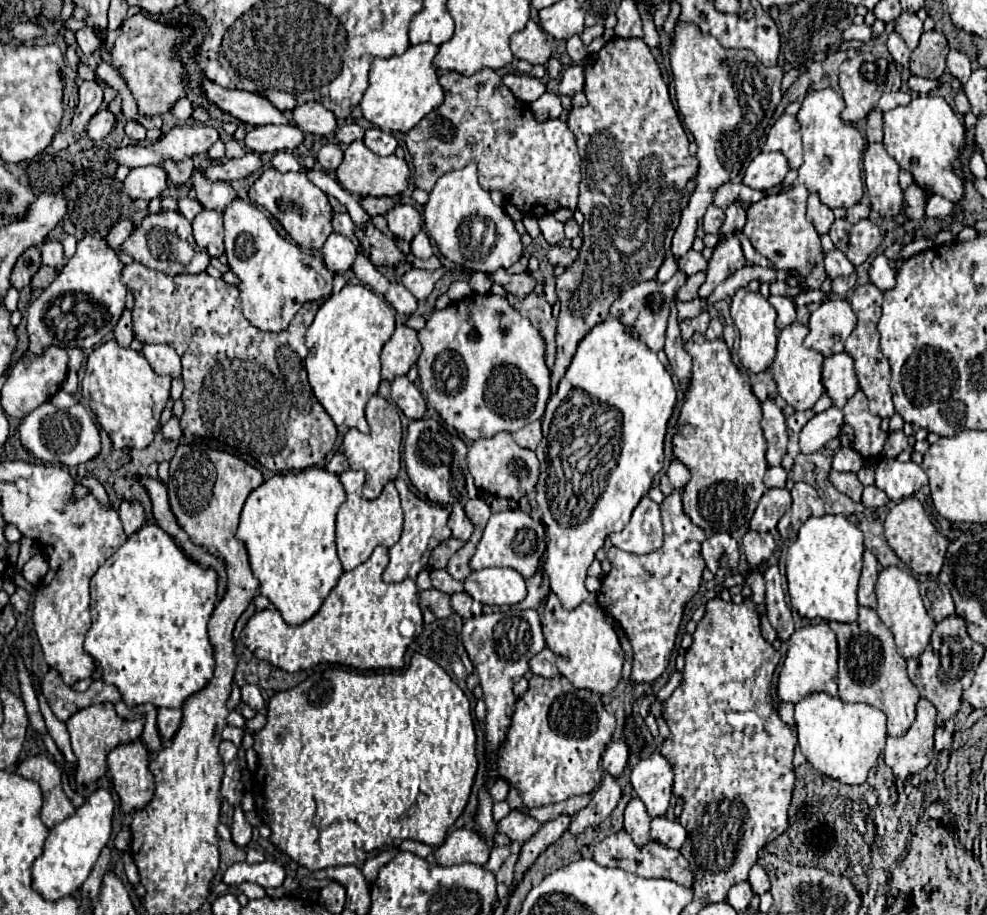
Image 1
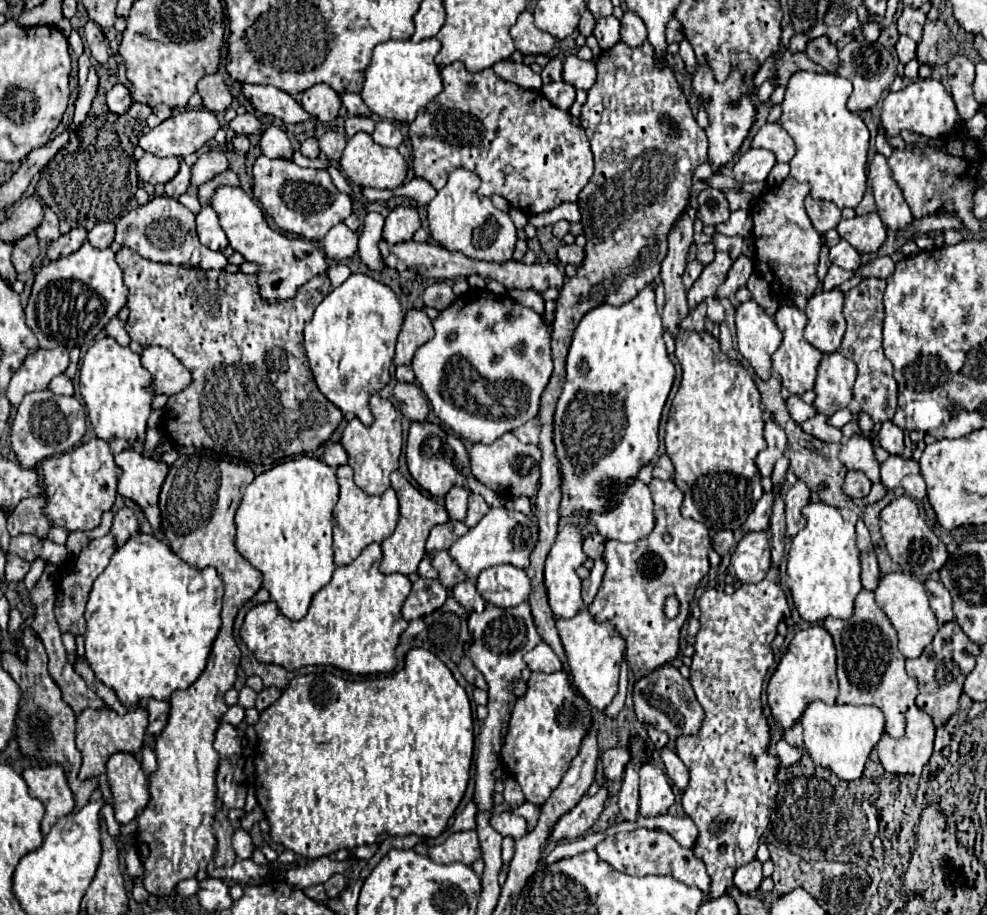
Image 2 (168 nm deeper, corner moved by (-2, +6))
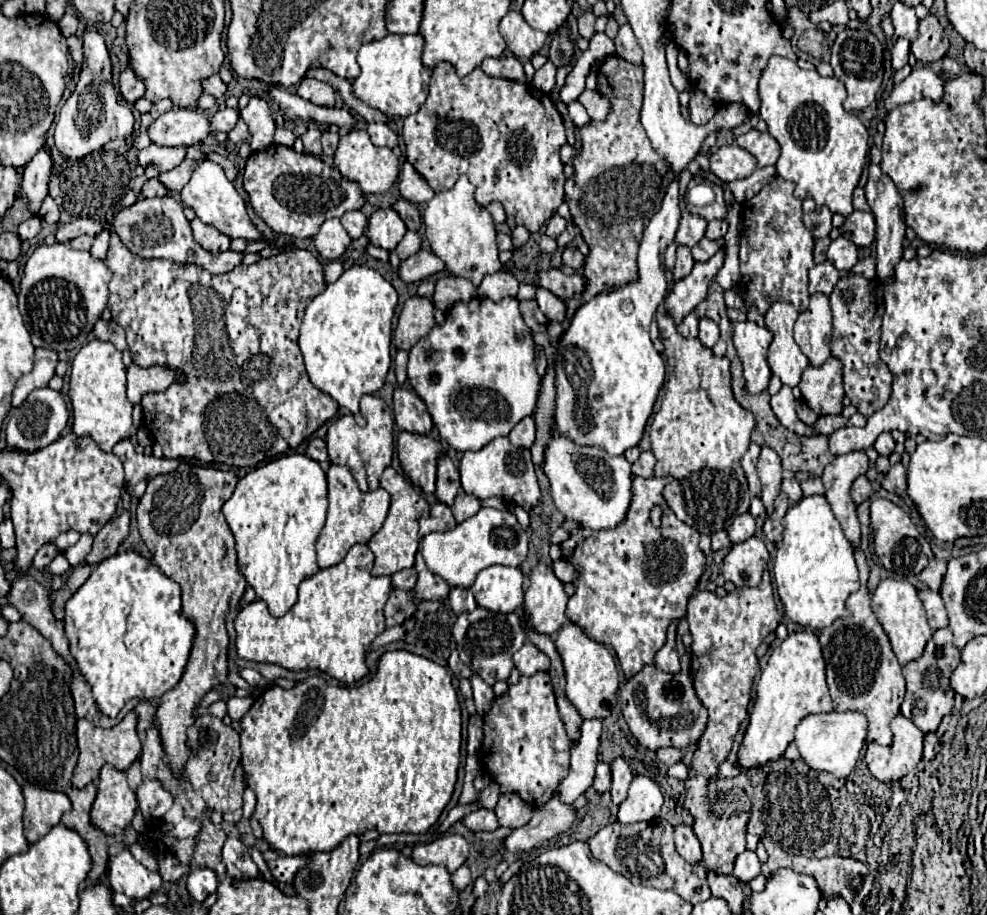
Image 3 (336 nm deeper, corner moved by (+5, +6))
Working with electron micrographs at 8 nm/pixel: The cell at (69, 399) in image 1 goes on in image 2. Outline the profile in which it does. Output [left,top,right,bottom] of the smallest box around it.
[50,374,74,396]

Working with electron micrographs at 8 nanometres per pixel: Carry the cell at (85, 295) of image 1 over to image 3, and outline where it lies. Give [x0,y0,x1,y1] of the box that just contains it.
[19,244,111,352]

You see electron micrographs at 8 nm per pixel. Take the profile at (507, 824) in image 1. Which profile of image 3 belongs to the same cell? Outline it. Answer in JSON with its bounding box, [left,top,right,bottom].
[463,808,499,832]

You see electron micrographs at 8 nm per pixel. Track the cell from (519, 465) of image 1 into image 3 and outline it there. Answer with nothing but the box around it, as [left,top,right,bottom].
[459,438,541,512]

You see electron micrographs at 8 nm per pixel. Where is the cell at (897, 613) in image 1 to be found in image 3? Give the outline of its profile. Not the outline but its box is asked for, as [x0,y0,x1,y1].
[871,580,933,666]

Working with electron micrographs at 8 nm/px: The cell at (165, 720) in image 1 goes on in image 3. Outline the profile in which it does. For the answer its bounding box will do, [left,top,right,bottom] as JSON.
[133,702,155,734]

